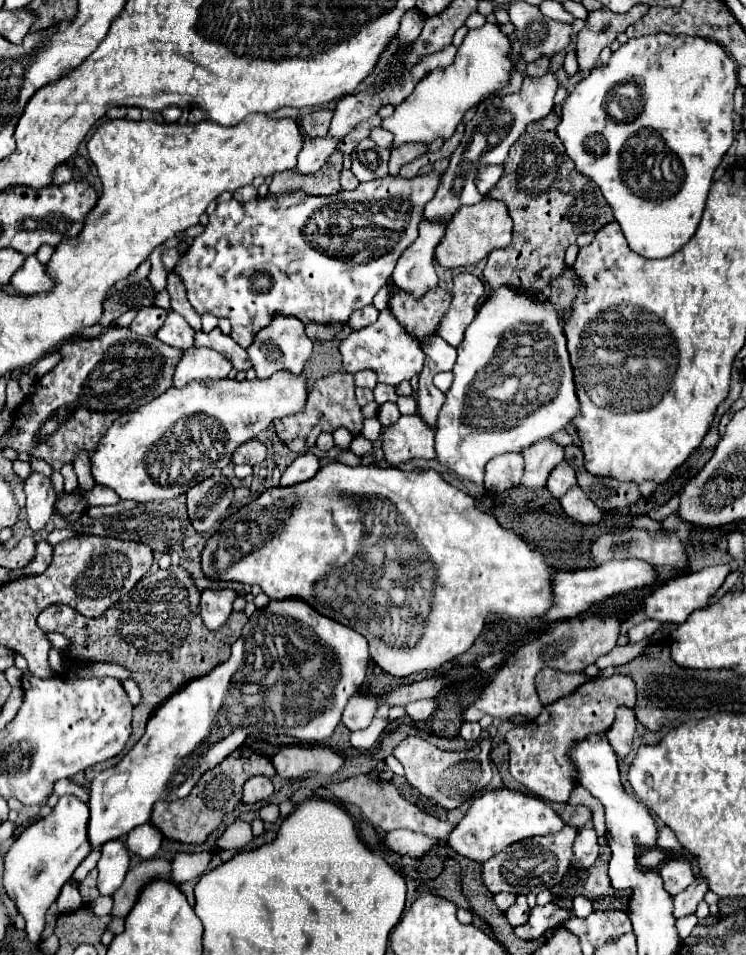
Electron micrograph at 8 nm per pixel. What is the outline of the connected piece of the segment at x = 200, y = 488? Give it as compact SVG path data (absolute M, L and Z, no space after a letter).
M216 473L210 479L204 479L186 493L188 499L188 519L194 529L202 535L212 533L224 519L226 509L234 497L234 487L230 481Z

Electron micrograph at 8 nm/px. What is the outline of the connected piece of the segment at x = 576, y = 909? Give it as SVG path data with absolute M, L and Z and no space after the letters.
M578 895L578 897L574 897L574 899L572 899L572 903L574 903L572 913L574 913L576 917L588 917L588 915L592 913L592 901L590 901L588 897Z

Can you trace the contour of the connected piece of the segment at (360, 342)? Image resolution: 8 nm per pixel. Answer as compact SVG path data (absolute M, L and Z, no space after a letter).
M389 309L380 311L376 323L362 327L358 331L352 331L350 337L342 341L340 353L342 353L344 369L348 373L370 369L378 375L380 383L386 383L392 387L398 387L404 379L410 381L414 375L420 375L424 367L424 351L421 344L394 319Z

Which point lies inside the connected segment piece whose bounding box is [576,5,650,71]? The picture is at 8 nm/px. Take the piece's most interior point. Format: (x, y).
(603, 27)

